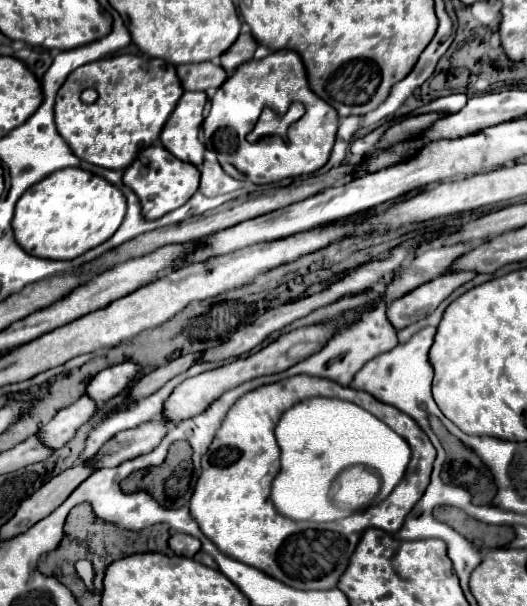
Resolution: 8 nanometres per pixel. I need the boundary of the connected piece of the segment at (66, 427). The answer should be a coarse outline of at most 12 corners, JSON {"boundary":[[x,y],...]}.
{"boundary":[[87,396],[57,412],[39,440],[51,450],[73,438],[97,406]]}

